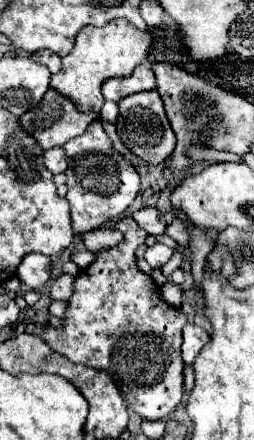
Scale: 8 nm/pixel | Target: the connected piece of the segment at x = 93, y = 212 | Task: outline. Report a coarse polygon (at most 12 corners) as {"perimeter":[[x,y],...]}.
{"perimeter":[[94,120],[64,144],[74,232],[138,196],[140,176]]}

